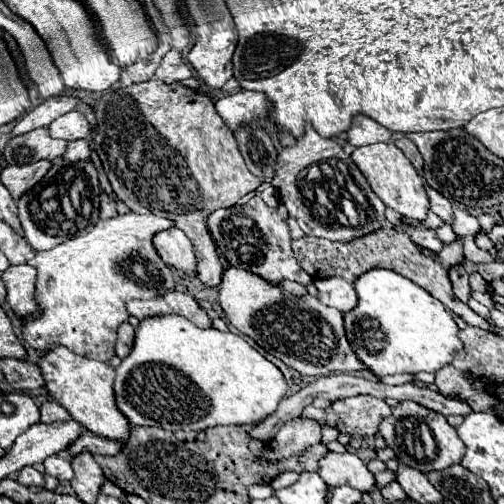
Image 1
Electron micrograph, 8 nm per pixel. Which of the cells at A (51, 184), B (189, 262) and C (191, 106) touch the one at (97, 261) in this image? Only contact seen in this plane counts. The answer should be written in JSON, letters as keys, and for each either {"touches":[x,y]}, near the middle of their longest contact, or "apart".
{"A":{"touches":[48,248]},"B":{"touches":[156,249]},"C":{"touches":[155,214]}}

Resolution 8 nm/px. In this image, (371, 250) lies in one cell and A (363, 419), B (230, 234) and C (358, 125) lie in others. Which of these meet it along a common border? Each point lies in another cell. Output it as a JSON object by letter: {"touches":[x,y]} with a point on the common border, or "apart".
{"A":"apart","B":{"touches":[303,268]},"C":"apart"}

